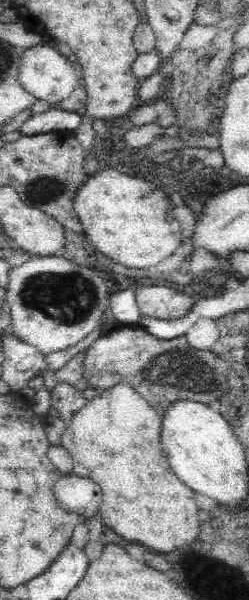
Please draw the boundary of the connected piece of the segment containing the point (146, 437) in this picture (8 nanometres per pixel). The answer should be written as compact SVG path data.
M118 382L109 390L104 390L102 394L97 394L92 400L86 401L86 406L74 414L74 417L67 423L68 428L62 433L61 445L72 455L73 473L78 476L92 478L102 488L102 502L98 509L101 513L101 522L103 524L110 527L116 534L119 534L127 541L140 542L140 544L144 544L144 546L148 546L152 550L158 550L158 552L170 552L170 550L174 550L174 546L182 546L182 542L191 543L199 535L201 524L198 518L198 506L194 504L194 498L192 498L194 496L192 490L184 482L180 482L176 478L172 468L168 468L168 462L166 462L166 456L164 456L162 444L160 444L160 426L162 426L160 422L162 422L162 417L150 408L148 401L144 400L128 383Z

